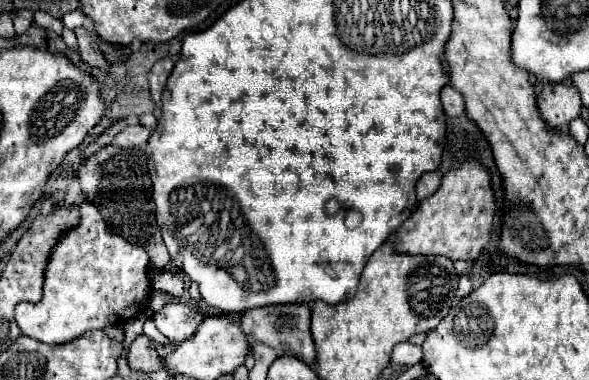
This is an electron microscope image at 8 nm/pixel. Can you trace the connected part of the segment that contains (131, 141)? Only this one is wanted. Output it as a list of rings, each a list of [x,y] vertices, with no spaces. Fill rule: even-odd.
[[[137,124],[137,126],[127,126],[123,132],[119,132],[119,134],[115,136],[115,146],[119,146],[119,148],[145,146],[147,140],[149,140],[149,136],[151,136],[151,132],[149,132],[145,126],[141,126],[141,124]]]

